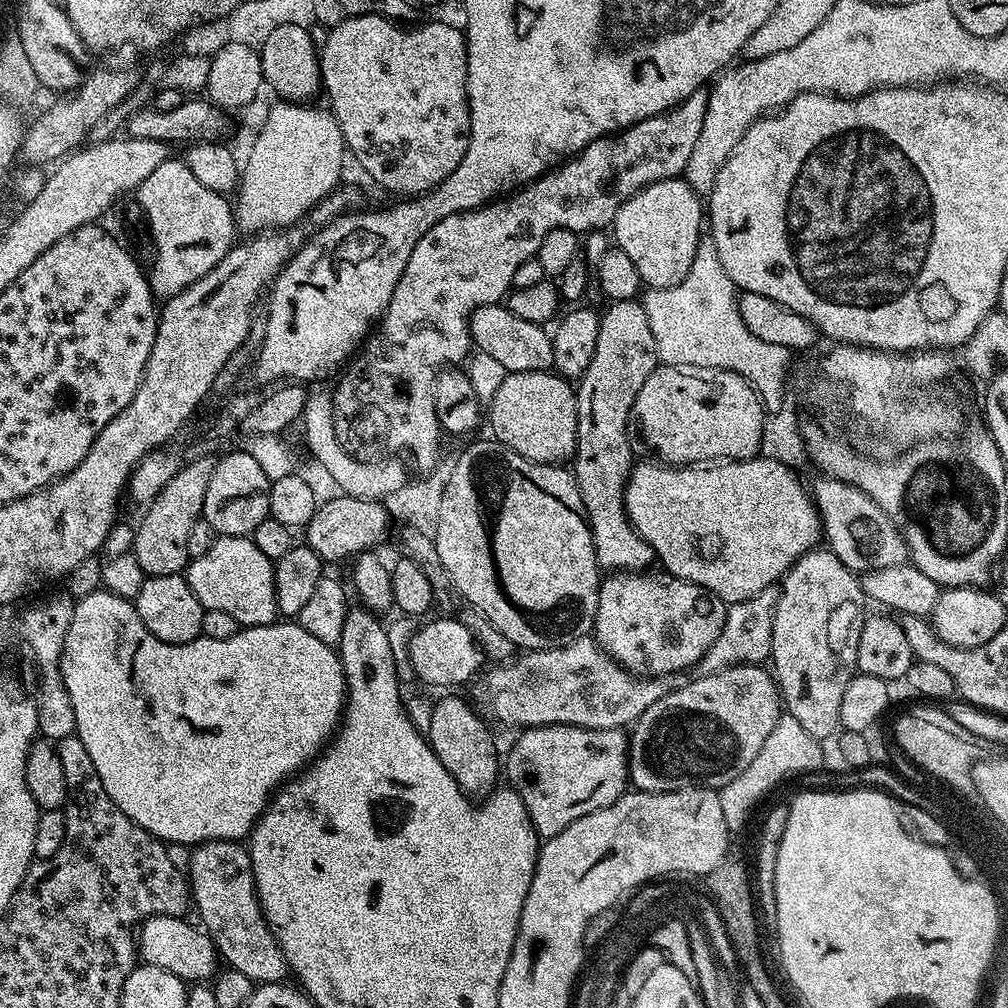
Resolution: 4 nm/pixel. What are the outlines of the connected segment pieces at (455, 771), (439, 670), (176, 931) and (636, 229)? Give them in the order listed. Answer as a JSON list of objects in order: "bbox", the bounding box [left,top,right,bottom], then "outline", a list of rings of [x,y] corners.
[{"bbox":[426,694,502,798],"outline":[[[460,694],[441,695],[444,697],[433,706],[428,716],[426,739],[434,754],[438,754],[438,762],[450,770],[462,791],[469,798],[483,798],[497,787],[496,775],[499,772],[501,775],[502,760],[496,757],[496,744],[488,729],[489,721],[484,721],[462,697],[456,695]]]},{"bbox":[409,618,486,690],"outline":[[[455,618],[439,619],[429,619],[424,622],[429,624],[421,623],[417,627],[409,642],[410,662],[417,681],[433,684],[436,688],[444,688],[440,690],[456,690],[459,689],[456,688],[459,684],[466,683],[476,671],[477,673],[481,671],[480,663],[485,663],[486,657],[479,642],[462,622]]]},{"bbox":[138,916,218,982],"outline":[[[152,916],[138,928],[138,956],[143,963],[170,970],[185,982],[208,982],[218,971],[216,943],[203,927],[187,924],[184,916]]]},{"bbox":[610,178,706,288],"outline":[[[677,178],[674,180],[663,180],[662,182],[654,182],[650,186],[646,186],[638,194],[634,194],[630,199],[625,202],[624,205],[618,210],[618,214],[612,220],[610,225],[610,236],[614,241],[615,247],[622,250],[622,254],[626,254],[630,257],[630,262],[634,262],[634,266],[638,269],[640,275],[641,285],[649,288],[669,288],[670,286],[678,286],[678,282],[682,282],[682,278],[686,278],[686,274],[690,274],[690,266],[694,266],[694,254],[698,250],[700,241],[702,239],[702,233],[700,233],[700,227],[705,227],[706,224],[706,204],[702,199],[701,193],[695,192],[691,186],[688,185],[688,181],[683,178]]]}]

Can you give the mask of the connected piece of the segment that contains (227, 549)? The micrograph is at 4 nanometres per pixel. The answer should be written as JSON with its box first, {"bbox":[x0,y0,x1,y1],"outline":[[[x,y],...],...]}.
{"bbox":[186,536,277,628],"outline":[[[217,536],[202,558],[189,563],[186,579],[205,610],[222,610],[245,628],[277,623],[274,561],[249,537]]]}

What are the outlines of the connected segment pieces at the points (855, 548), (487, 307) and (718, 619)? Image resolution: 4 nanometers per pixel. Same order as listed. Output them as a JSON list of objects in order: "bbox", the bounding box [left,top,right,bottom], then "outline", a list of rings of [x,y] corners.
[{"bbox":[810,474,909,574],"outline":[[[825,474],[817,475],[817,480],[810,484],[812,501],[815,502],[817,510],[820,512],[820,527],[823,539],[827,547],[838,559],[844,563],[849,570],[857,574],[863,574],[870,570],[878,570],[882,566],[898,566],[909,559],[908,547],[902,538],[902,534],[894,526],[894,522],[858,486],[847,484],[841,480],[835,480],[833,476]]]},{"bbox":[468,303,554,373],"outline":[[[503,303],[483,304],[475,308],[468,319],[468,329],[472,334],[472,343],[479,351],[490,354],[508,373],[510,372],[543,372],[552,368],[554,346],[549,329],[543,324],[526,322],[518,318]]]},{"bbox":[594,570,727,678],"outline":[[[663,570],[614,572],[605,575],[600,582],[594,639],[620,663],[621,668],[636,676],[663,678],[684,674],[687,673],[687,668],[695,669],[706,650],[714,646],[714,638],[718,638],[727,613],[724,601],[718,599],[713,592],[691,584],[689,580],[670,576]]]}]

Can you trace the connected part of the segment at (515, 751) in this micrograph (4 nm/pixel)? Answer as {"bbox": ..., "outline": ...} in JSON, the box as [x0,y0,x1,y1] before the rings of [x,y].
{"bbox":[506,724,629,838],"outline":[[[547,724],[537,728],[524,728],[506,756],[507,783],[522,798],[537,837],[547,838],[566,830],[570,822],[578,822],[594,810],[602,810],[624,795],[629,787],[628,746],[629,737],[622,728],[583,728],[569,724]]]}

